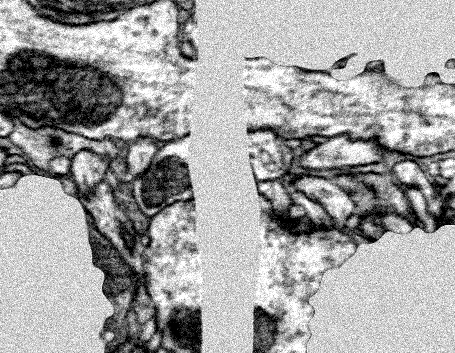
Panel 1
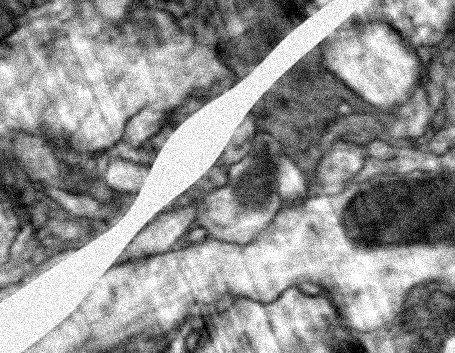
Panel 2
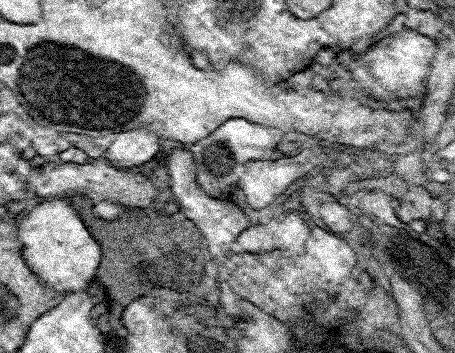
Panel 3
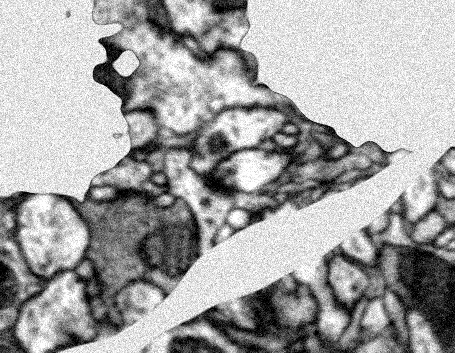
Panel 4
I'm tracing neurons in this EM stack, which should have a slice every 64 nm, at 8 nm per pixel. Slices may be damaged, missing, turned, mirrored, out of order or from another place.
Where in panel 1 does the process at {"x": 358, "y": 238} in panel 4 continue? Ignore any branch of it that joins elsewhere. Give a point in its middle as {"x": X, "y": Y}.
{"x": 332, "y": 197}

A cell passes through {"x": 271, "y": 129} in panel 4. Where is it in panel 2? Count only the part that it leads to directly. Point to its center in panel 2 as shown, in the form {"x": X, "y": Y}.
{"x": 233, "y": 213}

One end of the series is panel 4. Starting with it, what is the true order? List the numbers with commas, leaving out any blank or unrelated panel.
4, 3, 2, 1

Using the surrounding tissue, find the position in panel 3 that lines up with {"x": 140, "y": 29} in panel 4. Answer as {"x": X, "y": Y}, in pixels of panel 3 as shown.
{"x": 153, "y": 52}

